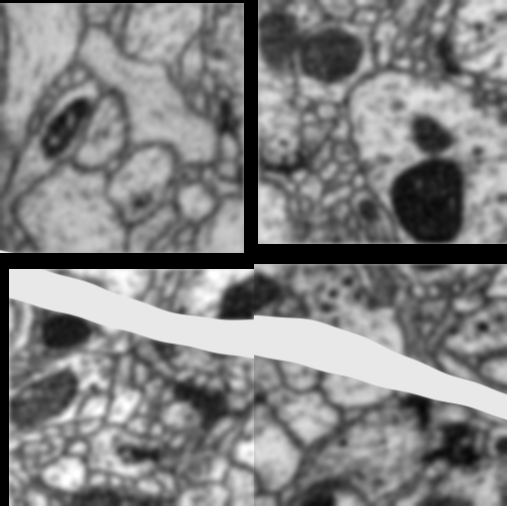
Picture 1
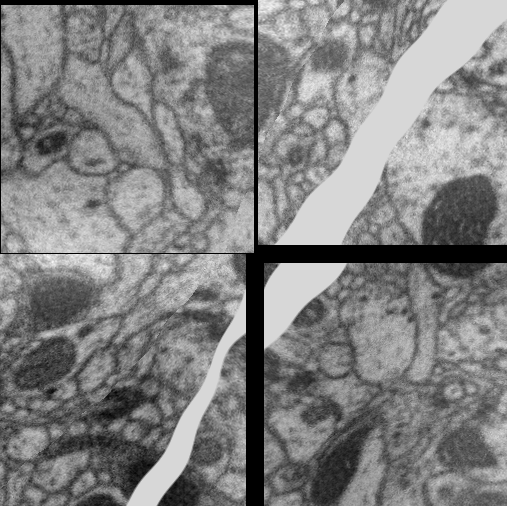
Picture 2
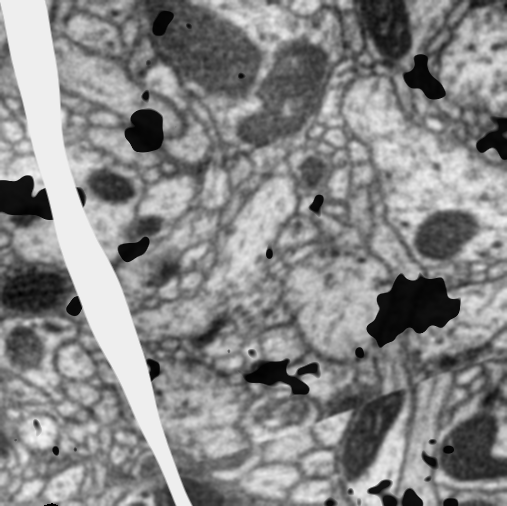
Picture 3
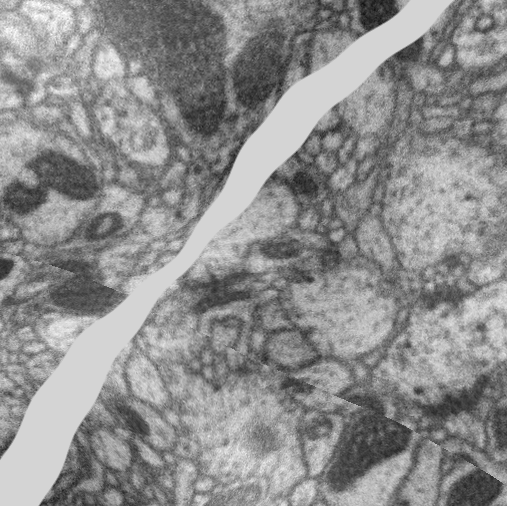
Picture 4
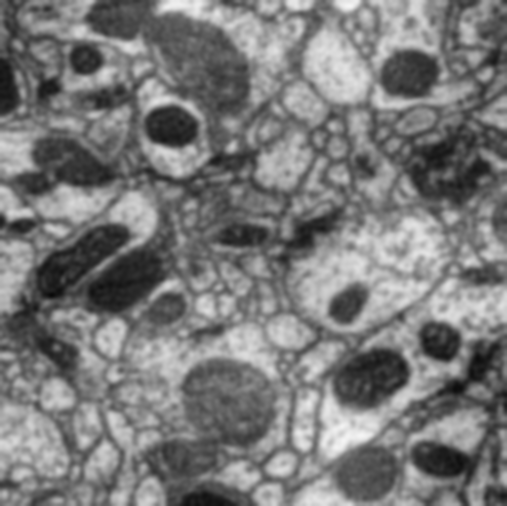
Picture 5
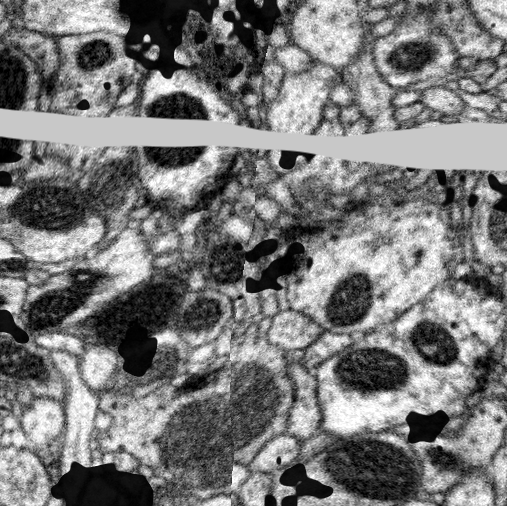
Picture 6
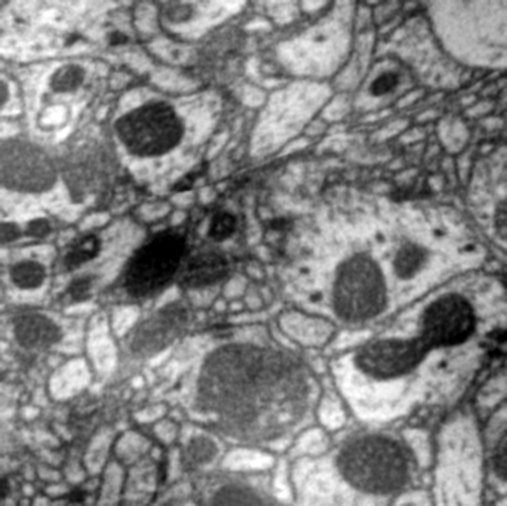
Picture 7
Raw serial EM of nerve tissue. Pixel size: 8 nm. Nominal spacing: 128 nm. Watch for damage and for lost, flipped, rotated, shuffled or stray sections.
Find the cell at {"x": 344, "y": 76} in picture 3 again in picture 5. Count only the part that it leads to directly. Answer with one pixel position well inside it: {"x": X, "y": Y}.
{"x": 301, "y": 100}

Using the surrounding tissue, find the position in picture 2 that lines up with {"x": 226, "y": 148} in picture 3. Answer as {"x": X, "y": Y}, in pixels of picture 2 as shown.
{"x": 181, "y": 155}

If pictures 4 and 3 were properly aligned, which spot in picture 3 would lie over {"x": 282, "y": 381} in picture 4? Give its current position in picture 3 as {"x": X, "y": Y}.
{"x": 244, "y": 366}

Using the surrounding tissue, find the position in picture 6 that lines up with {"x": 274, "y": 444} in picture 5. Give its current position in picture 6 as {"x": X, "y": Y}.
{"x": 264, "y": 441}

